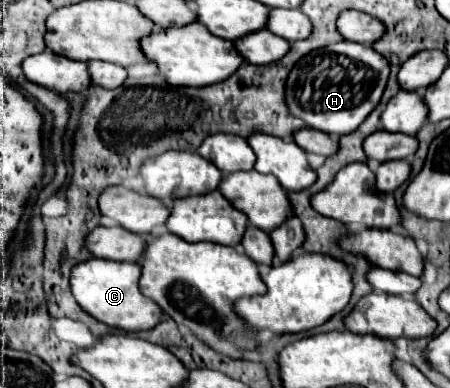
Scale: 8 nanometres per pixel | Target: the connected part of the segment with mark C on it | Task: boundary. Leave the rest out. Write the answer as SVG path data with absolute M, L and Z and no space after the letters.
M90 259L72 267L72 293L78 305L98 321L122 331L146 331L162 321L164 311L140 293L140 263L118 263L108 259Z

